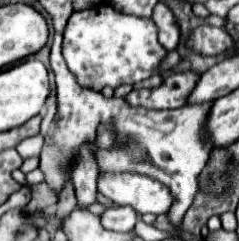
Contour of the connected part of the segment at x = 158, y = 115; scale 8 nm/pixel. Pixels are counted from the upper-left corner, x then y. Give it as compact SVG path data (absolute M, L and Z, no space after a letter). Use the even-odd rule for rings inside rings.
M54 34L52 52L50 52L50 66L56 74L58 84L58 112L54 118L54 130L50 140L42 148L40 156L40 170L44 172L46 184L60 194L66 182L70 180L70 170L76 162L76 156L84 144L90 146L92 154L96 156L96 164L100 174L110 172L136 172L140 176L148 176L166 184L174 196L174 204L168 212L172 224L178 224L190 204L194 202L196 188L198 188L198 174L202 172L210 144L202 134L204 116L208 114L212 102L182 106L176 110L148 110L144 106L128 106L124 98L104 98L100 92L84 90L76 84L72 72L66 68L62 58L62 34ZM98 126L110 126L116 138L116 144L110 148L98 148Z

